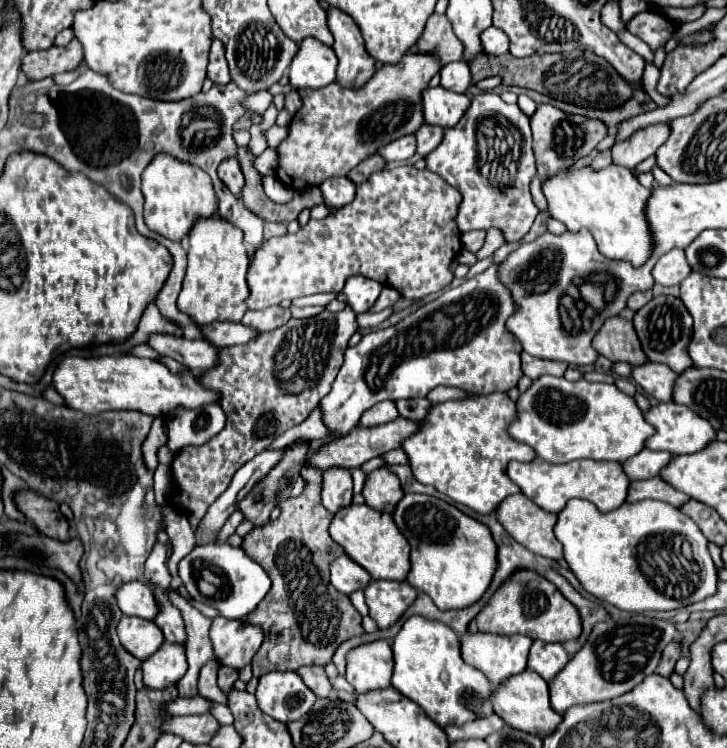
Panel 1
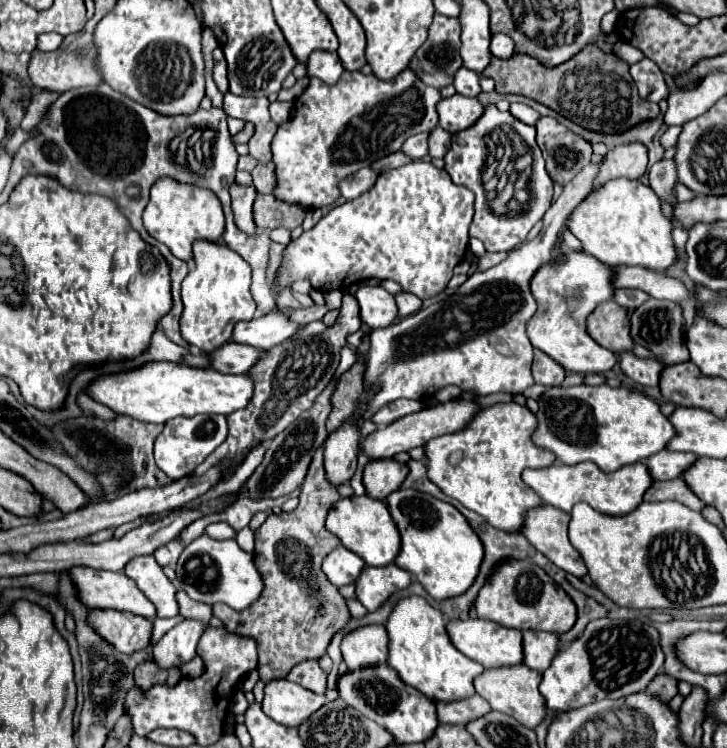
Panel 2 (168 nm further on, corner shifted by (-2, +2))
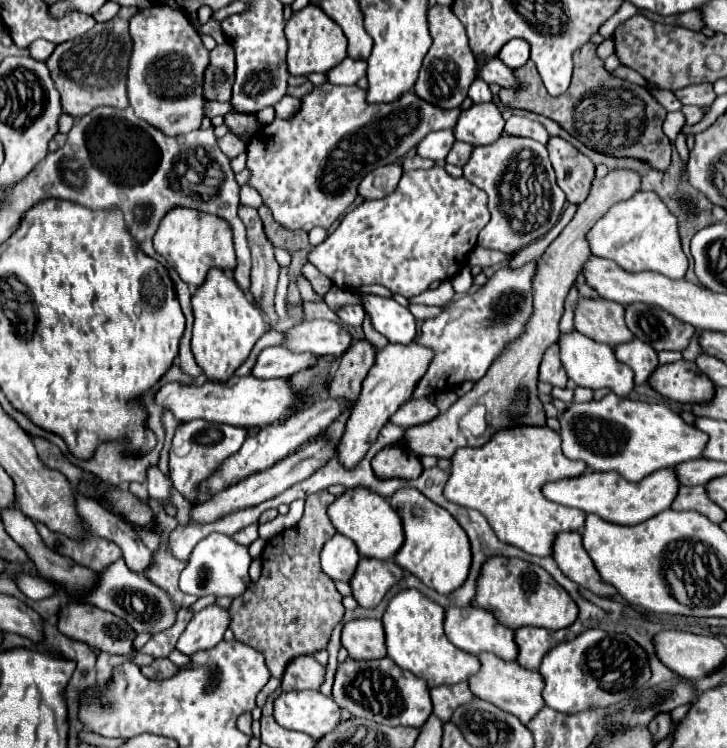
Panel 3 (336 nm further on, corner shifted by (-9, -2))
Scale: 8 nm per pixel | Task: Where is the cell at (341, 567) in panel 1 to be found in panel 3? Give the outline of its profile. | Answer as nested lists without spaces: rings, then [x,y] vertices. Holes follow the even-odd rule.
[[[336,533],[332,539],[324,543],[320,557],[322,557],[322,571],[330,579],[338,579],[338,581],[350,581],[360,561],[360,553],[356,545],[340,533]]]

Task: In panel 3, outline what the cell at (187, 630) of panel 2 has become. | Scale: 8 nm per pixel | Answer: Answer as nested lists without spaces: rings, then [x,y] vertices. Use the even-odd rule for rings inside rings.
[[[214,605],[204,607],[202,611],[194,613],[192,621],[188,623],[186,631],[178,639],[176,649],[182,651],[184,655],[192,655],[202,649],[216,647],[224,639],[224,631],[230,625],[230,615],[228,609]]]

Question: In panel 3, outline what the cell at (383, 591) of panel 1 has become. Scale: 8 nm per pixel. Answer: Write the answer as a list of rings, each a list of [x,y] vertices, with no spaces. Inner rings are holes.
[[[362,557],[356,573],[350,579],[352,595],[360,607],[376,607],[386,591],[404,577],[404,569],[394,559],[370,559]]]

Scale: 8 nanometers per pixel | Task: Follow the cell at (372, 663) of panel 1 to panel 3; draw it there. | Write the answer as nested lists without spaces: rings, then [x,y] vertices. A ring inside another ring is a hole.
[[[352,619],[342,627],[342,647],[352,659],[386,657],[384,627],[378,619]]]

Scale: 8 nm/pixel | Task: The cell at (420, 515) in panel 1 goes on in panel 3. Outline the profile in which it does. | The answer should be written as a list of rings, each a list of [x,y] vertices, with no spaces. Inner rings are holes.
[[[414,487],[396,491],[396,495],[390,497],[390,505],[402,517],[404,533],[406,533],[406,541],[394,555],[394,561],[408,573],[416,575],[426,587],[442,595],[450,595],[454,589],[458,589],[466,581],[470,571],[472,553],[470,553],[470,541],[464,529],[448,511],[428,501]]]

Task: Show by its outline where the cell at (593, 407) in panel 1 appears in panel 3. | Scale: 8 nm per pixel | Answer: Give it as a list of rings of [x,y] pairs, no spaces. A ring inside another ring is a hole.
[[[608,393],[600,401],[572,403],[560,417],[562,451],[568,459],[584,461],[592,471],[618,471],[628,481],[642,481],[658,469],[700,459],[708,435],[688,425],[678,413],[660,403],[616,399]]]

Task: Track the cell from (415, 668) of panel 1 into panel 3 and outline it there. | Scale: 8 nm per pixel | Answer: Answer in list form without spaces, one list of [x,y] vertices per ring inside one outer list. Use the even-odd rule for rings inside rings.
[[[402,589],[390,601],[382,617],[386,631],[388,657],[402,669],[412,671],[428,681],[428,687],[452,685],[466,681],[472,673],[480,669],[476,655],[454,647],[444,633],[444,607],[424,597],[418,589]]]

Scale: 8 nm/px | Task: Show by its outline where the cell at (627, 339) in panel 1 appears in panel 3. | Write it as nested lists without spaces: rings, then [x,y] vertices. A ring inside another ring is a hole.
[[[580,297],[574,307],[574,329],[610,347],[634,339],[624,323],[624,305],[606,299]]]

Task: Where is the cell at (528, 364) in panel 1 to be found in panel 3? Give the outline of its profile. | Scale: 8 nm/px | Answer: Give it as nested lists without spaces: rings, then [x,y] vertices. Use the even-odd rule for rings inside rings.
[[[558,343],[550,345],[544,353],[544,359],[542,359],[542,365],[540,365],[540,381],[544,383],[552,383],[554,387],[566,387],[566,371],[560,363],[560,357],[558,357],[560,349],[558,349]]]

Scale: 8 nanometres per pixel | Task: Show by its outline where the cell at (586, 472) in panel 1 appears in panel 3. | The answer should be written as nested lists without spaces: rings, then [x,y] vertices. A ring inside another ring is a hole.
[[[670,468],[660,469],[648,475],[648,479],[642,479],[640,483],[630,483],[616,471],[596,473],[588,469],[578,479],[564,479],[564,481],[544,485],[544,495],[558,505],[576,507],[586,513],[596,513],[600,519],[616,525],[638,525],[666,511],[672,505],[672,499],[676,499],[678,487],[680,483],[676,479],[676,471]]]

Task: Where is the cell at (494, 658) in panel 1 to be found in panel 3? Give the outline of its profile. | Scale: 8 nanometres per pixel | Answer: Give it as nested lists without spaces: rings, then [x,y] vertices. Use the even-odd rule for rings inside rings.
[[[468,605],[468,607],[446,607],[444,631],[446,631],[446,637],[456,647],[460,647],[472,655],[480,655],[482,651],[490,651],[504,661],[514,661],[518,655],[518,651],[516,651],[518,647],[514,643],[514,631],[504,627],[502,623],[498,623],[492,613],[488,613],[480,607],[472,607],[472,605]]]

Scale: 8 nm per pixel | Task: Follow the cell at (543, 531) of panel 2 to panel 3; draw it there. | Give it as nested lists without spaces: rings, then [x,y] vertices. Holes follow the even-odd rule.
[[[572,531],[560,533],[558,537],[560,539],[556,539],[554,543],[554,561],[558,563],[562,573],[598,597],[616,597],[618,591],[606,581],[600,581],[600,573],[582,547],[582,535],[578,531]]]

